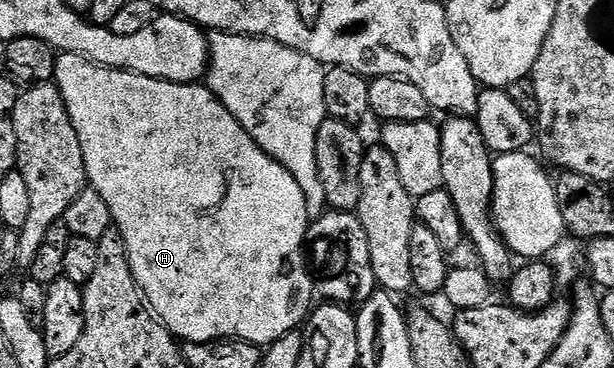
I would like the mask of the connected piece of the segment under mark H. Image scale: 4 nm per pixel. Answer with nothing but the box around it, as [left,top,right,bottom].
[54,53,313,348]

